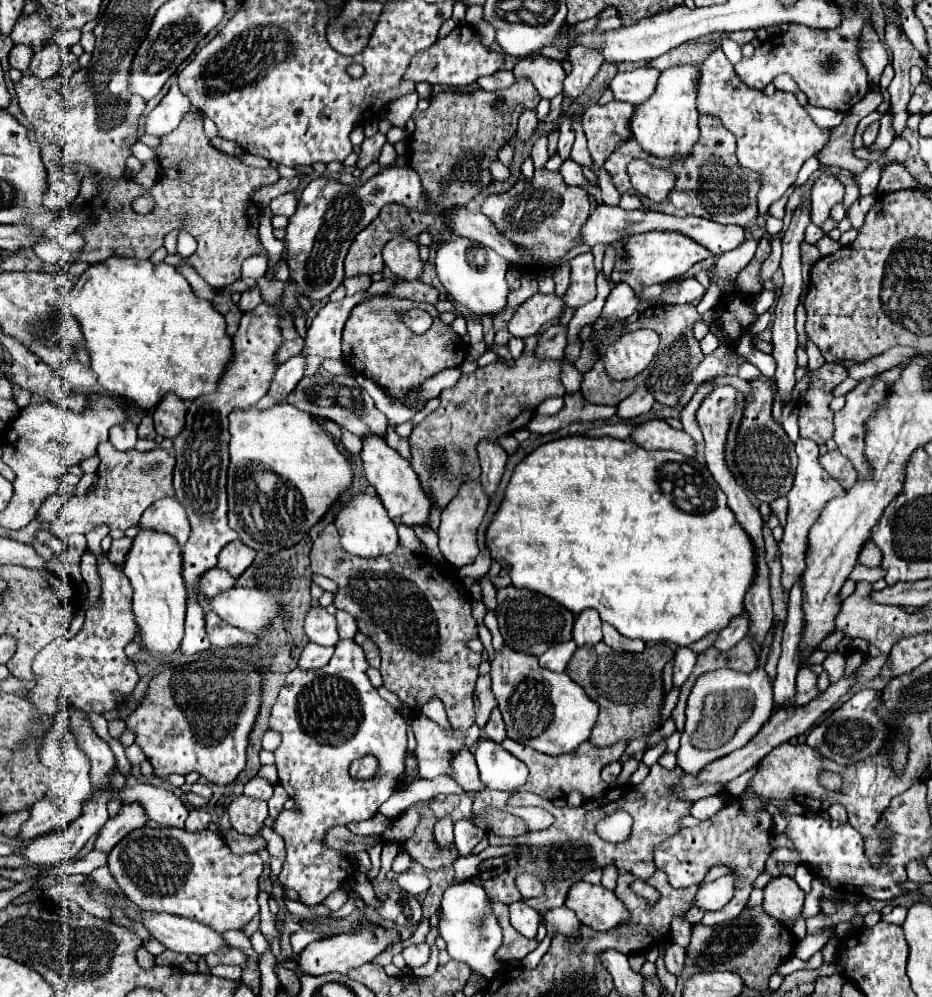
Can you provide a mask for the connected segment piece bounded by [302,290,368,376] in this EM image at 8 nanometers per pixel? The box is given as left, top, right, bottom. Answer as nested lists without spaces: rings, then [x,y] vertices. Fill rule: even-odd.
[[[360,290],[352,296],[338,300],[338,302],[328,302],[318,310],[316,318],[308,326],[306,346],[302,350],[302,354],[308,358],[306,376],[312,376],[324,358],[340,358],[342,356],[340,334],[342,334],[344,322],[348,320],[352,308],[364,300],[366,292],[368,290]]]

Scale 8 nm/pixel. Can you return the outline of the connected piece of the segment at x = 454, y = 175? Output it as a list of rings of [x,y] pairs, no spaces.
[[[526,78],[516,80],[508,90],[490,96],[490,92],[476,90],[468,94],[440,92],[430,100],[428,110],[414,112],[416,132],[410,138],[410,166],[418,172],[430,202],[448,210],[456,204],[466,206],[484,186],[490,184],[490,162],[518,128],[520,110],[536,108],[540,96]]]

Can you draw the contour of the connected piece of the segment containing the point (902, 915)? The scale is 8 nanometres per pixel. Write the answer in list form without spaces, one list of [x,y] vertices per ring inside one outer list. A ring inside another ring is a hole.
[[[894,906],[890,914],[884,914],[884,916],[882,916],[882,920],[900,926],[900,924],[904,924],[904,920],[906,920],[906,910],[908,910],[906,906]]]

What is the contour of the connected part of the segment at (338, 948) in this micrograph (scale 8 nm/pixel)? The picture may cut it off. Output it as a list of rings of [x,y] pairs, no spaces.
[[[382,926],[376,928],[360,928],[360,930],[350,930],[332,938],[324,938],[324,940],[316,940],[312,944],[308,944],[298,958],[298,970],[302,974],[310,974],[310,976],[320,976],[320,974],[328,974],[328,972],[340,972],[346,974],[348,970],[372,962],[382,950],[386,950],[390,944],[398,942],[398,930],[386,930]]]

